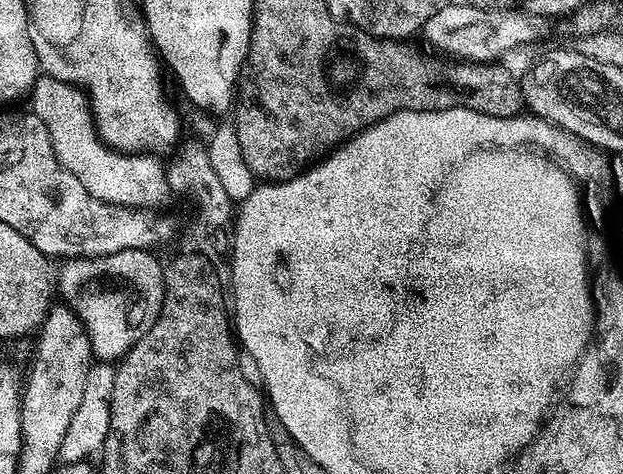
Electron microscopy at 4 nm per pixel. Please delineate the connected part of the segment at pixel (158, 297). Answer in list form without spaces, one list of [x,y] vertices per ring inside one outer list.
[[[123,249],[122,252],[107,254],[105,258],[74,258],[67,259],[61,266],[63,266],[61,272],[59,269],[56,278],[56,288],[61,301],[69,306],[72,311],[79,317],[80,322],[84,326],[88,339],[91,342],[91,348],[93,357],[100,362],[116,362],[123,358],[129,350],[136,346],[138,340],[142,338],[157,322],[158,316],[161,314],[161,308],[164,306],[164,269],[163,263],[158,262],[157,258],[149,250],[142,249]]]

